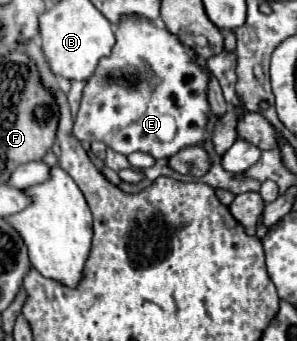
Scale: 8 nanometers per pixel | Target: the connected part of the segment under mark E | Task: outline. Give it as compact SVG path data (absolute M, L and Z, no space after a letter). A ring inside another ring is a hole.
M125 17L115 29L117 43L113 53L105 57L95 75L83 89L77 121L71 135L79 141L103 141L117 153L129 155L133 151L151 153L155 159L167 159L187 145L199 145L203 141L209 103L207 103L207 71L203 61L193 61L193 51L187 49L173 33L155 27L139 17ZM127 75L135 75L137 83L127 83Z

